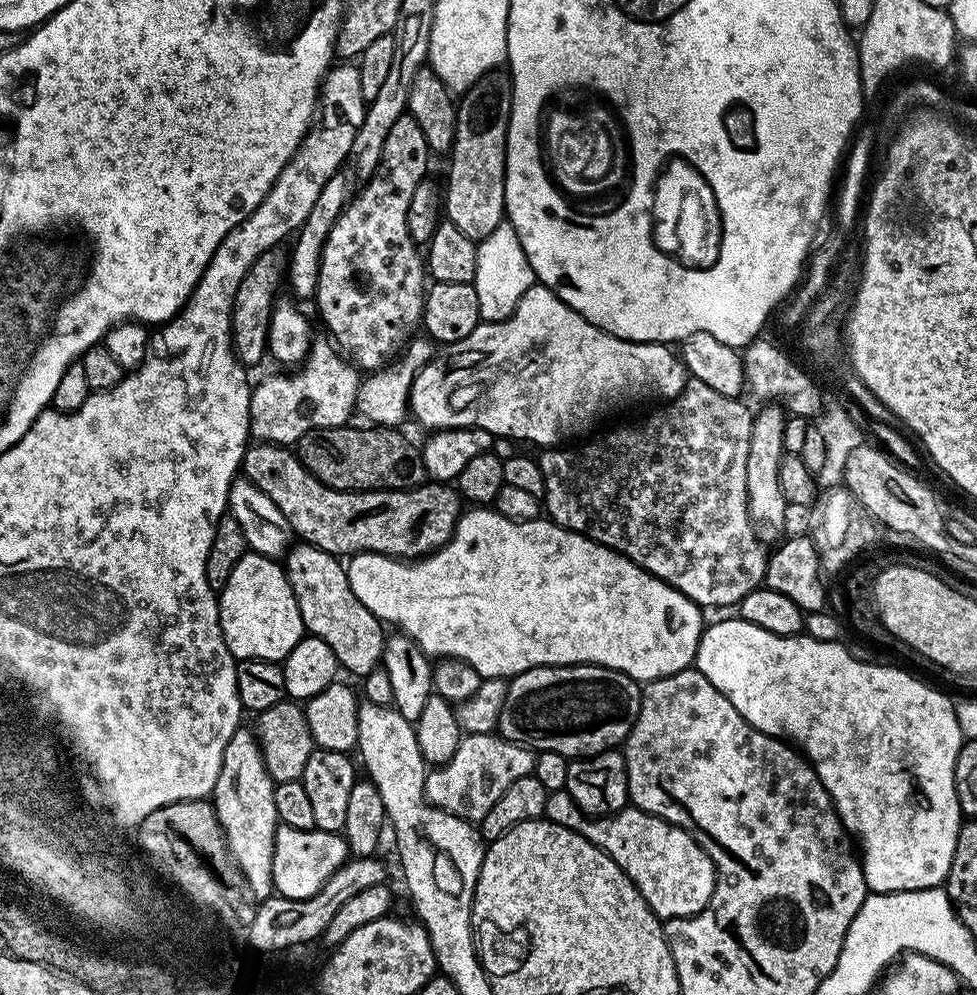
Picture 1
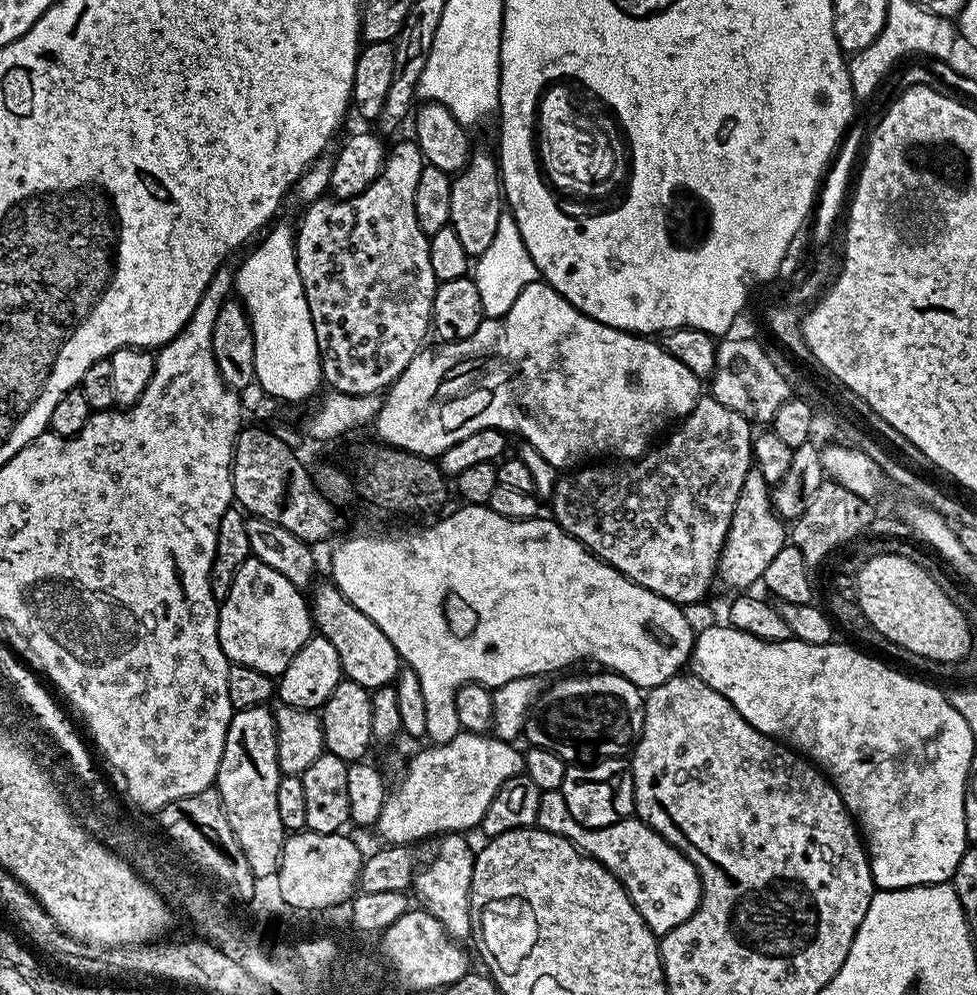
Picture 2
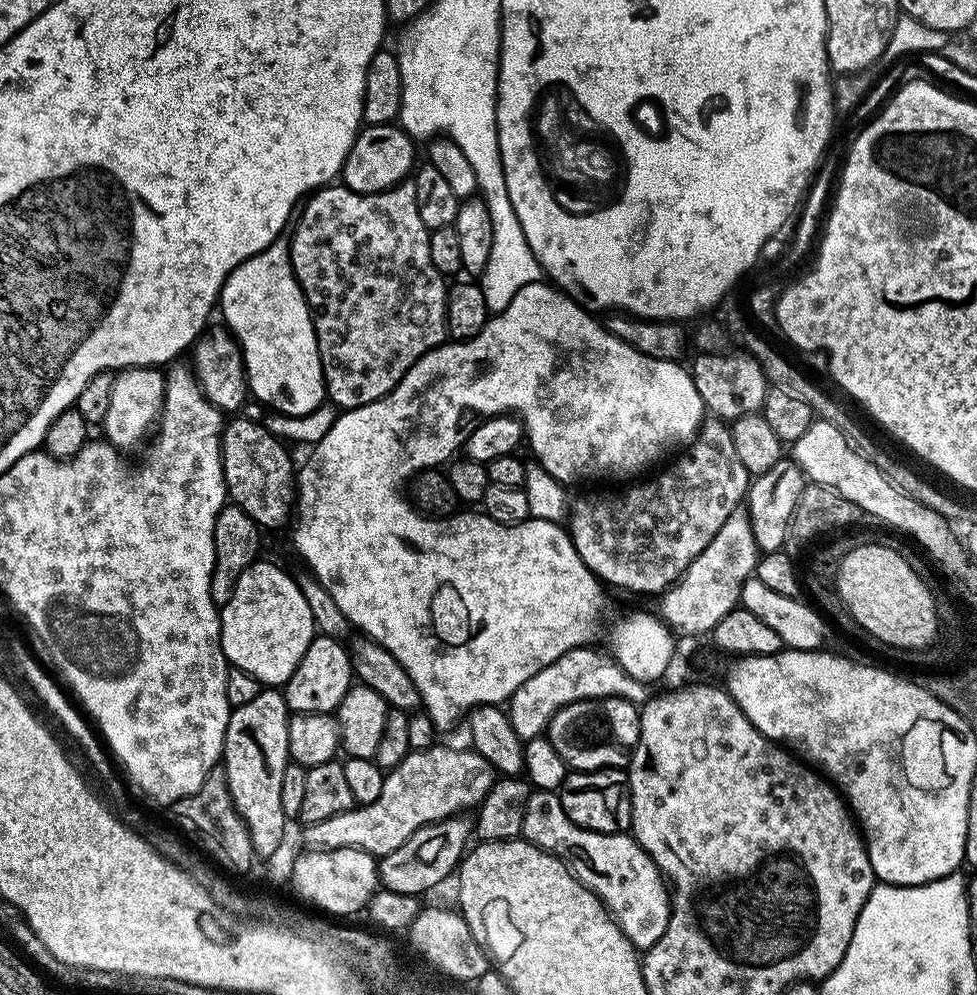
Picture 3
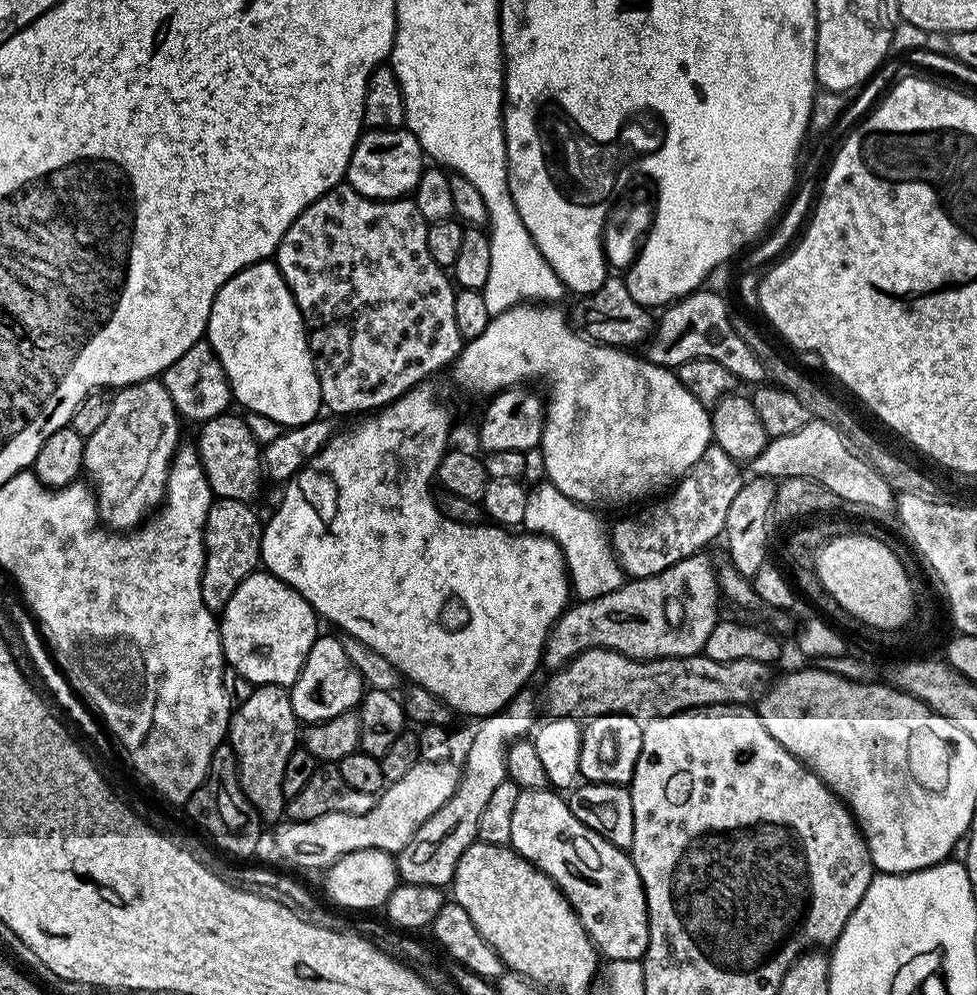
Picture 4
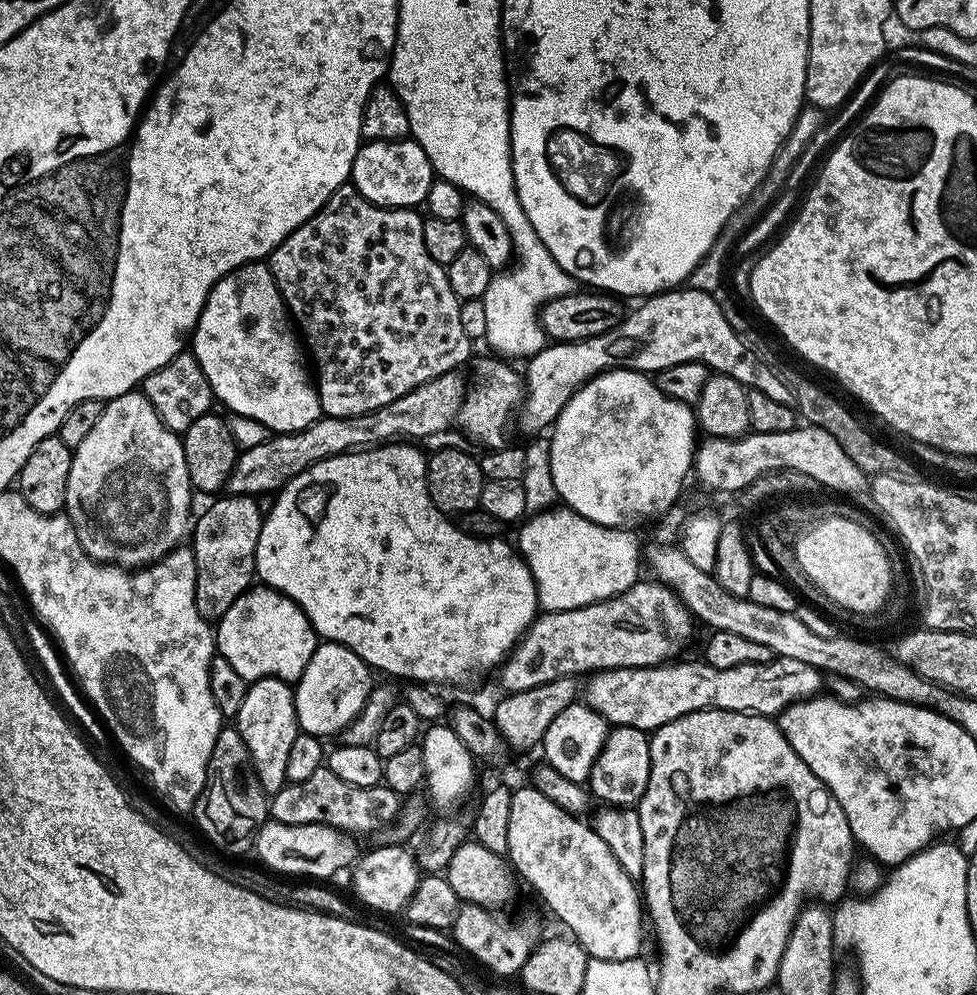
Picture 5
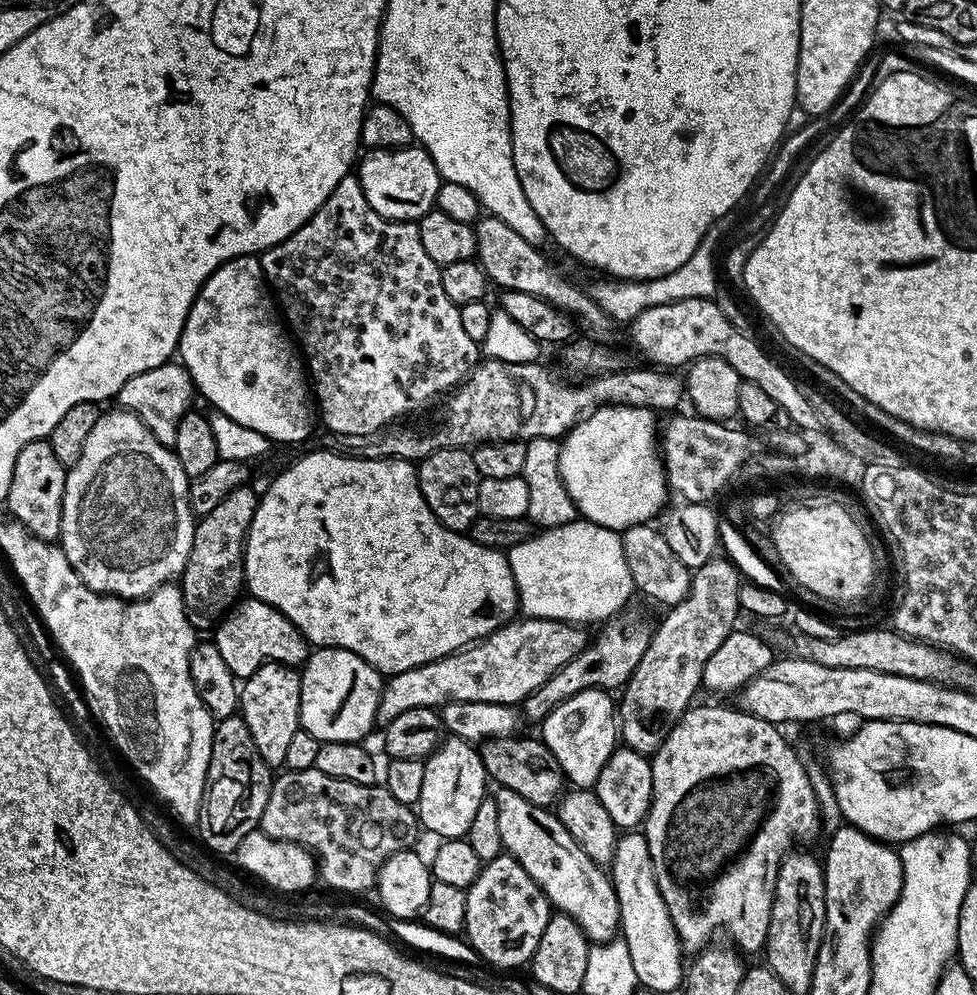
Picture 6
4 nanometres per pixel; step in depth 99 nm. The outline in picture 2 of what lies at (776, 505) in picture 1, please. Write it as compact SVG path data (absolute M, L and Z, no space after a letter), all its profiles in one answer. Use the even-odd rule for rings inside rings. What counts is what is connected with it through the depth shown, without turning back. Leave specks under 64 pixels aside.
M753 466L744 473L742 490L738 490L738 502L730 522L730 530L724 539L718 565L719 583L728 588L748 590L752 583L763 581L766 566L774 559L774 554L782 550L786 543L786 524L776 514L772 506L772 488L762 478L759 468Z

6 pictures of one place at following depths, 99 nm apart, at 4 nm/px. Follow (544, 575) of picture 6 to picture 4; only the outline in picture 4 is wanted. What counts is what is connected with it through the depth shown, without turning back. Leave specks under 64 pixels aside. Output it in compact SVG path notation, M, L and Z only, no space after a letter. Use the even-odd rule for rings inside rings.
M547 482L533 483L526 498L526 518L523 527L529 533L549 536L559 546L568 566L570 588L580 600L593 600L602 594L610 594L626 583L623 568L616 563L610 543L610 532L595 516L591 507L574 502Z

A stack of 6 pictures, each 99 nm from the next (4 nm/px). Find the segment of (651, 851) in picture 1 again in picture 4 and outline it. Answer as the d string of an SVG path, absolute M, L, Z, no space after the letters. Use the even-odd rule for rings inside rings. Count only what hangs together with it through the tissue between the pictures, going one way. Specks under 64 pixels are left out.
M526 788L520 791L510 826L510 847L555 882L560 893L572 903L572 909L578 914L582 926L603 957L606 955L609 961L643 961L644 952L648 949L648 906L632 857L625 849L614 846L578 822L559 791L548 788Z

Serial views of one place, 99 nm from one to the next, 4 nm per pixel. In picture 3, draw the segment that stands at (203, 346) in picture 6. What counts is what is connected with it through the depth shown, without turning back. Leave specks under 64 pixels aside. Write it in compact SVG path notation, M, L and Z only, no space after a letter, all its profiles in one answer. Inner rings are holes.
M287 239L275 240L270 246L266 246L266 250L239 264L220 288L218 312L224 315L223 323L240 347L249 393L253 397L257 396L262 403L269 404L272 412L280 412L283 416L301 416L310 414L325 403L326 393L316 331L312 325L312 309L296 281L292 259L288 253L289 247Z

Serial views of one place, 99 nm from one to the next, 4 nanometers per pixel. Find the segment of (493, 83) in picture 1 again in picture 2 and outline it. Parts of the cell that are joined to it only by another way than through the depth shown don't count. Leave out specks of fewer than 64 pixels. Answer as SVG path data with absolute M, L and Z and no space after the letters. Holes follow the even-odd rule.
M473 151L468 157L467 166L455 173L450 190L449 225L458 234L469 258L479 258L486 254L490 242L494 242L494 234L498 231L498 218L506 208L502 191L500 166L495 155L488 152Z

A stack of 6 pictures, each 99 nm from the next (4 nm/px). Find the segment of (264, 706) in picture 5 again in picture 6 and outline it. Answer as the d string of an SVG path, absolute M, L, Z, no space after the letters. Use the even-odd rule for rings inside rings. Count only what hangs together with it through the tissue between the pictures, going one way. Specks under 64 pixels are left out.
M263 664L243 681L238 712L250 730L250 738L254 738L254 746L258 746L258 754L269 766L283 766L289 743L301 728L300 672L286 664Z

